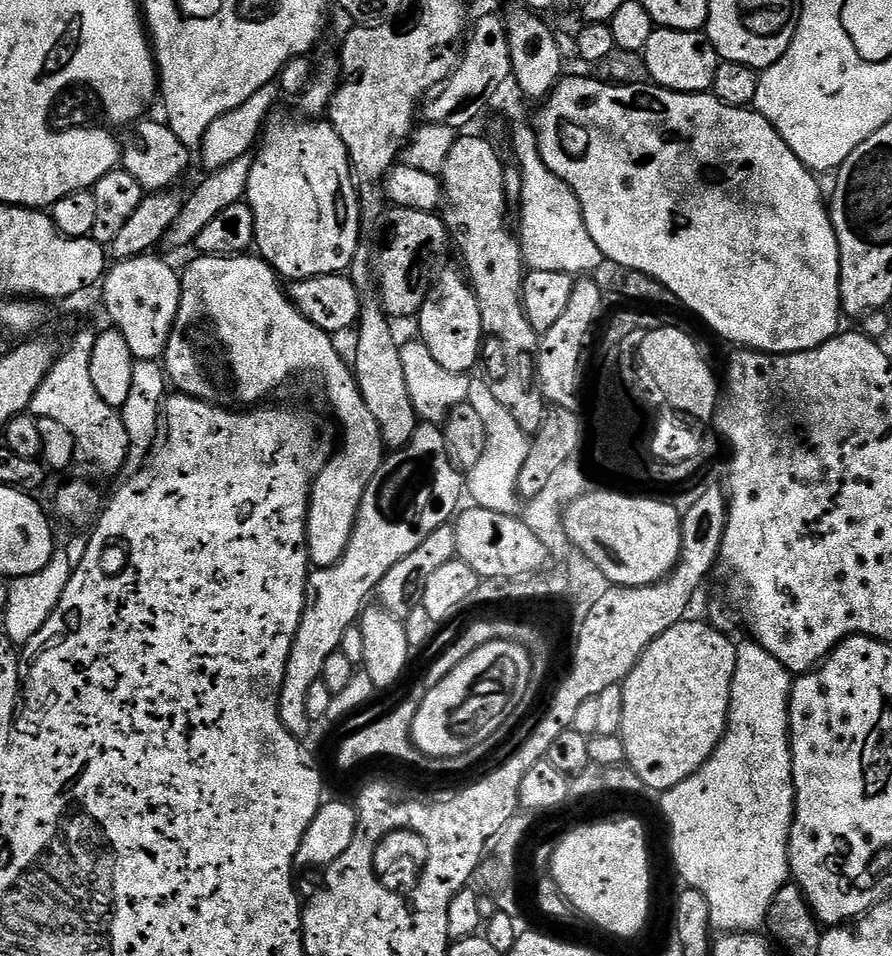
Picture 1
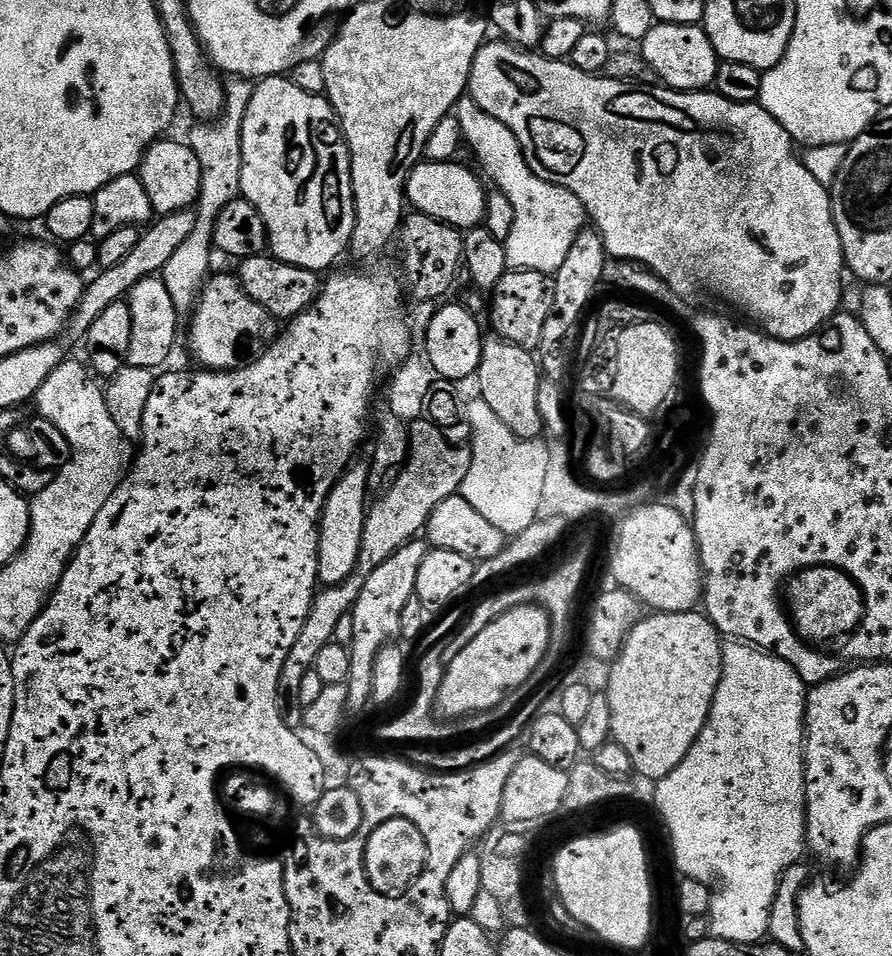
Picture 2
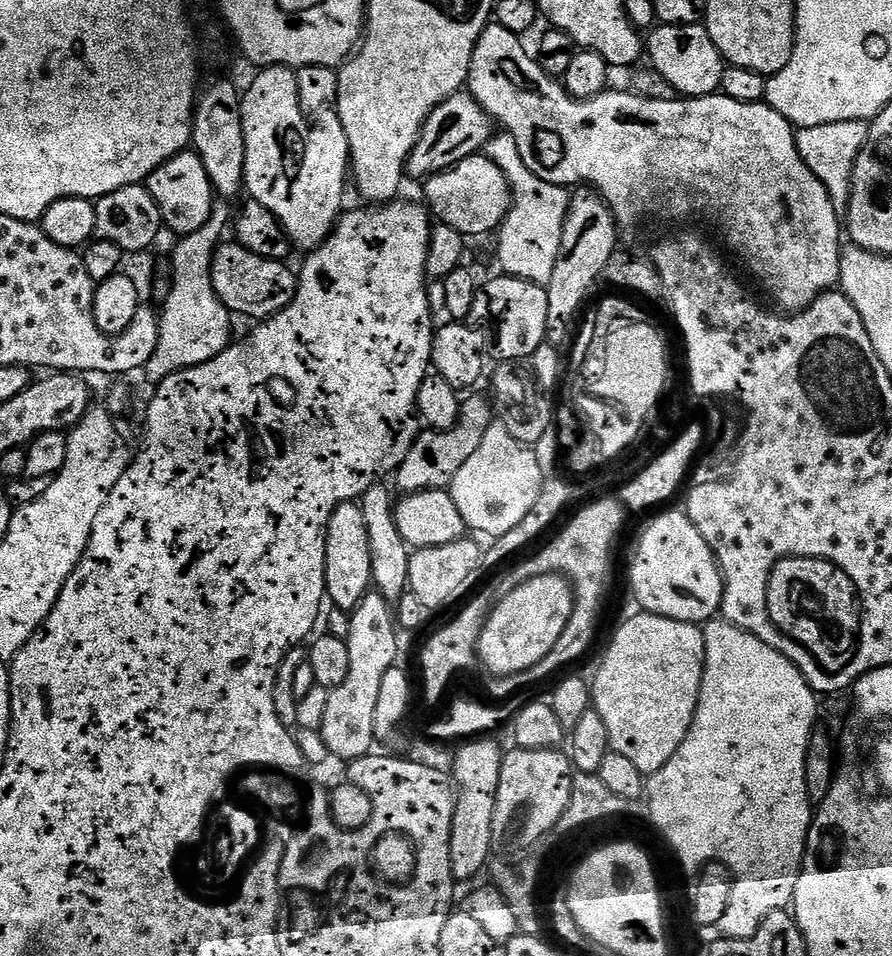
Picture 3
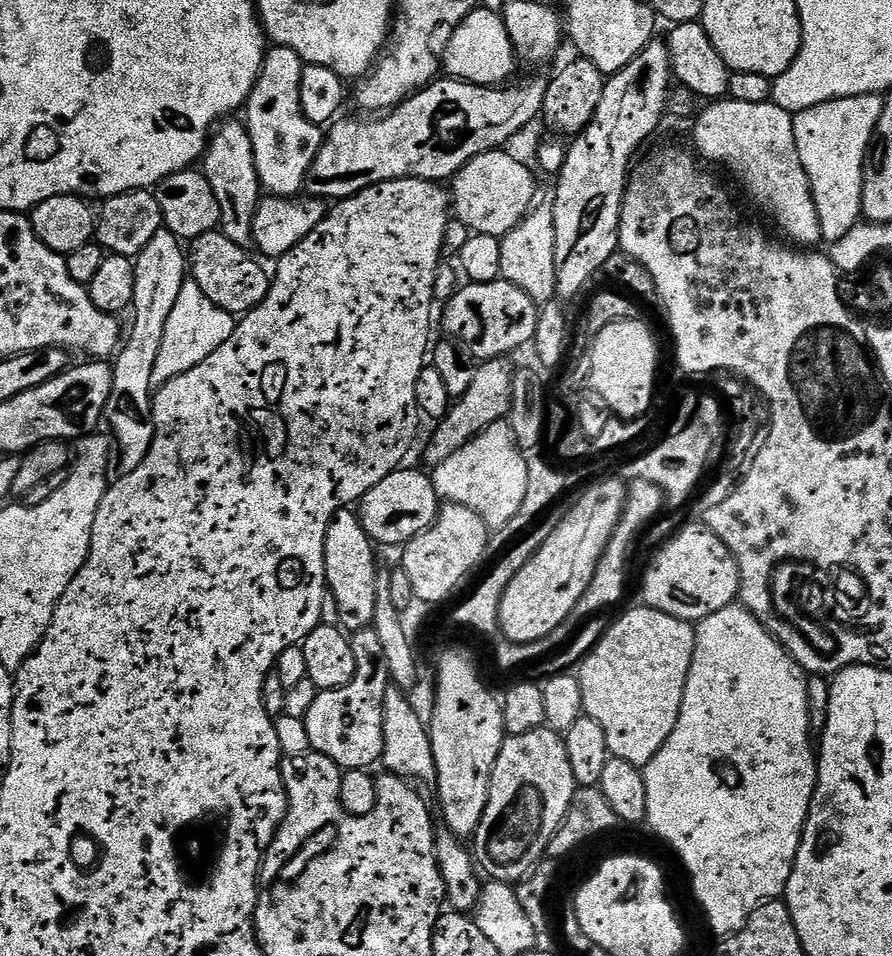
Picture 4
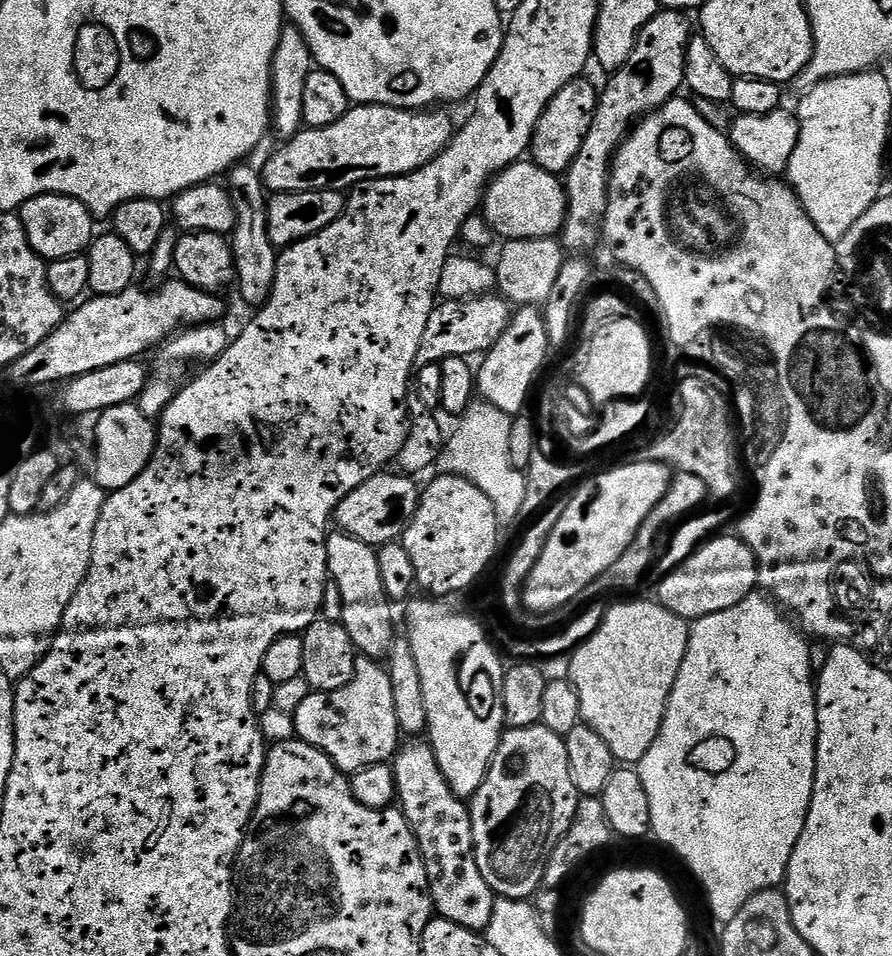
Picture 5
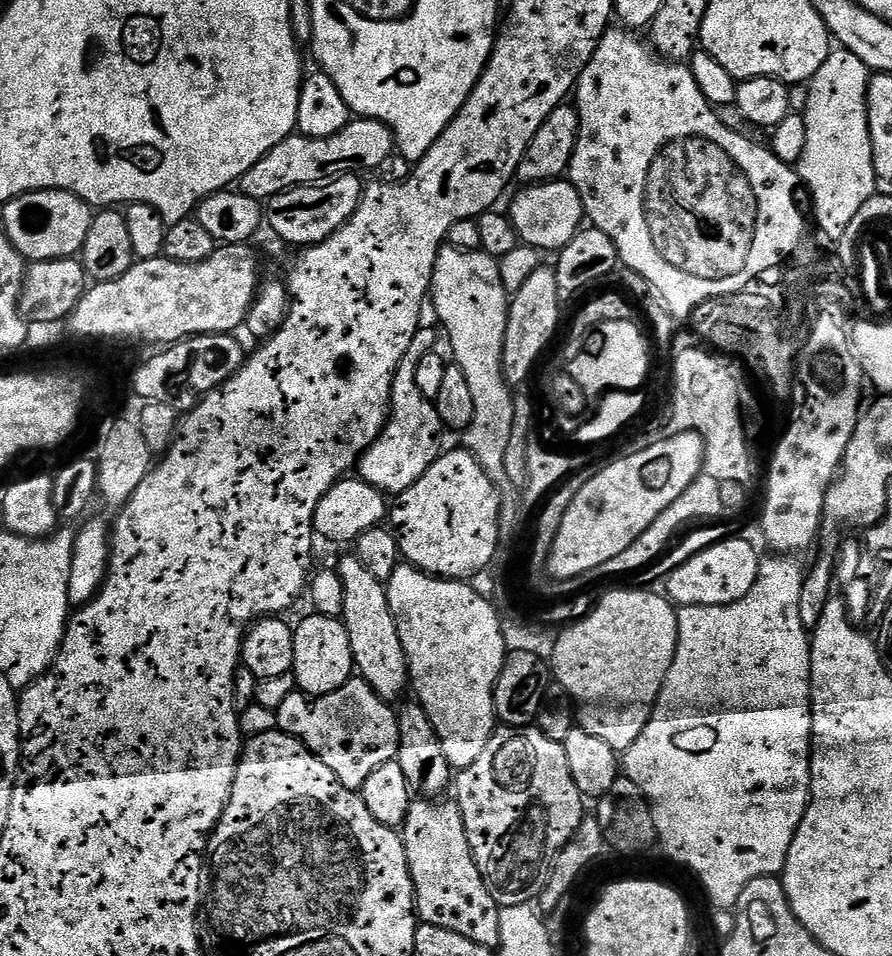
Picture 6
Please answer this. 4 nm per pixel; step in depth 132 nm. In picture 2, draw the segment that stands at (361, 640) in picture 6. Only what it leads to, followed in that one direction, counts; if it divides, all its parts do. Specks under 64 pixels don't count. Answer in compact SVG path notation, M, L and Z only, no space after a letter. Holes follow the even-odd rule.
M353 463L341 476L324 503L324 512L320 515L320 549L318 550L318 580L321 585L335 586L344 584L356 572L356 563L362 550L364 521L368 518L370 507L370 489L367 463Z

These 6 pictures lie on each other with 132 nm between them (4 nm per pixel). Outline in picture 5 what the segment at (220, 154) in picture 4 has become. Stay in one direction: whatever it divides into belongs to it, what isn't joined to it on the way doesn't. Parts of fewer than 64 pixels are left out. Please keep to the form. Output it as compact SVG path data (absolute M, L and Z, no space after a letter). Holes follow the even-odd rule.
M241 162L231 169L226 176L226 187L234 202L236 225L230 234L233 254L233 266L236 267L235 283L240 284L240 296L252 307L252 310L263 308L274 290L274 274L278 249L270 242L268 233L269 193L264 186L264 177L259 171L251 168L251 163Z

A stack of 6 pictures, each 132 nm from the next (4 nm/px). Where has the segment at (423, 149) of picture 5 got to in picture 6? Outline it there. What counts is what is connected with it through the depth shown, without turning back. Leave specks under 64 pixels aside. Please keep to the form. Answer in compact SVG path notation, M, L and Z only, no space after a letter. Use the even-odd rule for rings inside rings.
M363 118L353 119L352 123L347 124L338 134L330 134L330 138L310 138L293 134L287 136L270 154L263 156L238 182L238 190L250 198L267 202L273 200L278 194L282 194L291 188L305 188L308 184L323 184L335 177L345 174L356 174L363 172L366 168L376 168L382 165L395 149L395 137L392 131L384 124L377 120L365 120Z

